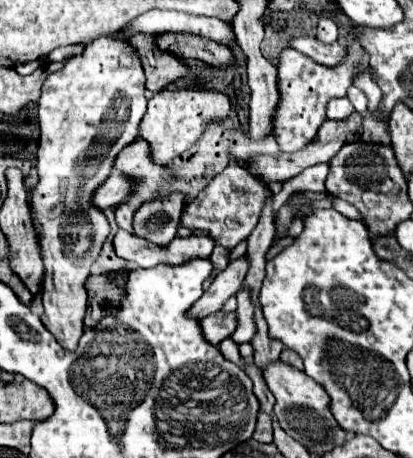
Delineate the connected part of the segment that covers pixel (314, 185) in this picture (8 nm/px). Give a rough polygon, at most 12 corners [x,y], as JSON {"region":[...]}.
{"region":[[328,163],[304,169],[274,195],[274,213],[294,191],[324,193]]}

